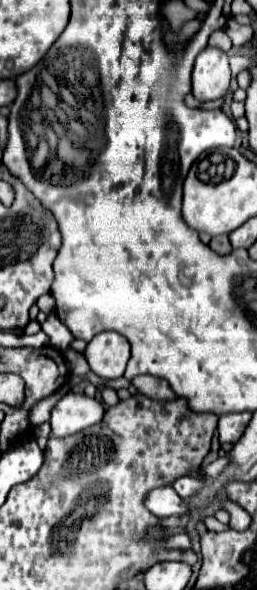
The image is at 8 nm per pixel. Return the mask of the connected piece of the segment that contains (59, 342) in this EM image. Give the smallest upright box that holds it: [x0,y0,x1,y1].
[42,314,74,350]

